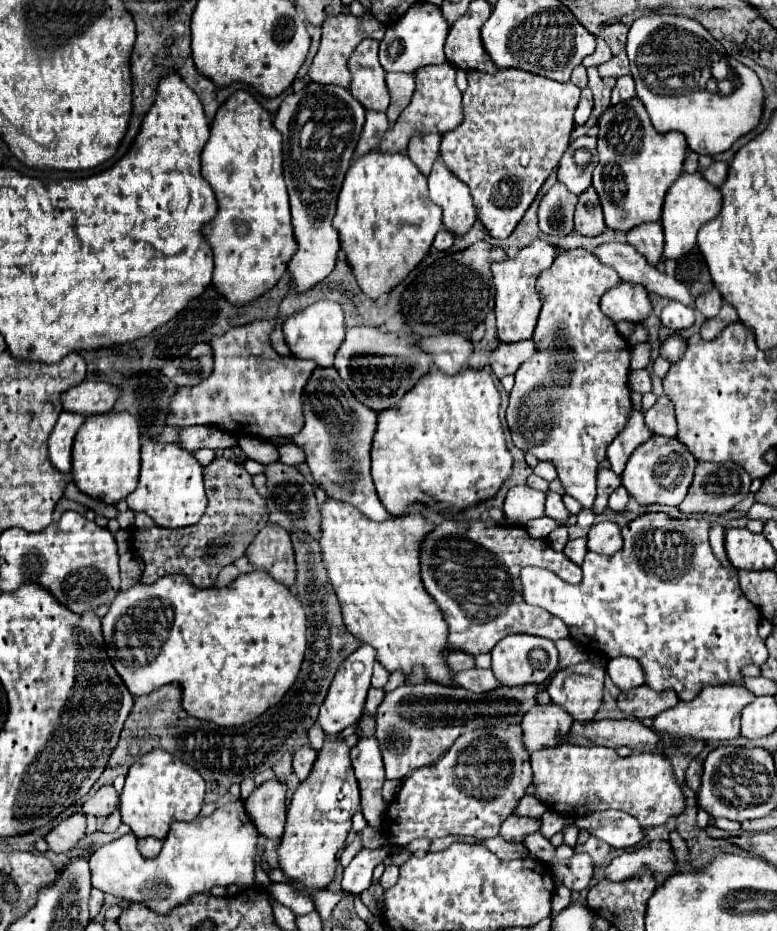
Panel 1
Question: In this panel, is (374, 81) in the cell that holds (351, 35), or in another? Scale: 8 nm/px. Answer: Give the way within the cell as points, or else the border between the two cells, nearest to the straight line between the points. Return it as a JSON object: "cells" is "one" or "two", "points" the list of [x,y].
{"cells":"two","points":[[349,89],[353,76],[348,68],[348,60],[354,53],[356,46],[366,38],[379,41]]}

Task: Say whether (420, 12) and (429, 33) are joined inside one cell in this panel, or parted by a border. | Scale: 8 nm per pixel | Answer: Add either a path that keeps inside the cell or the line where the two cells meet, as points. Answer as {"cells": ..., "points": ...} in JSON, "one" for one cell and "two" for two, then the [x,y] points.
{"cells":"one","points":[[423,23]]}

